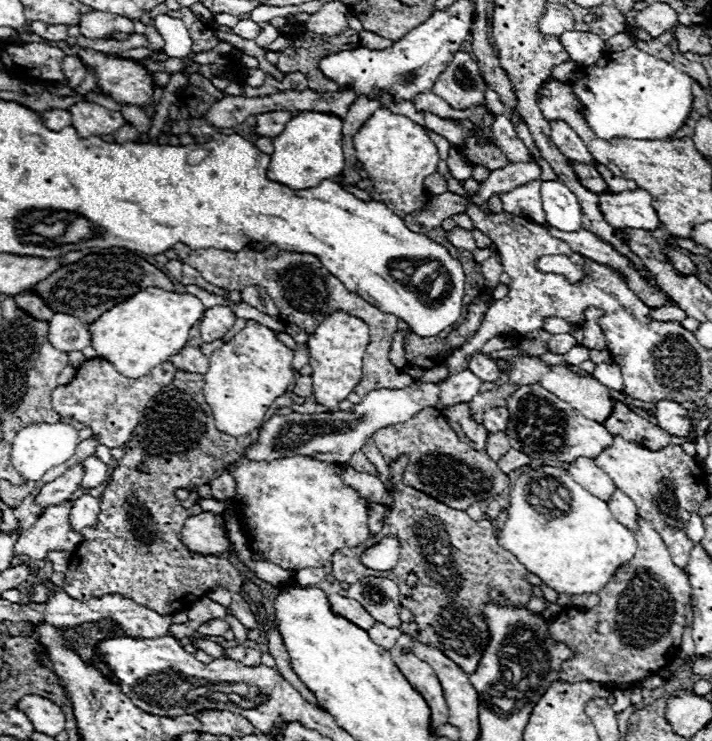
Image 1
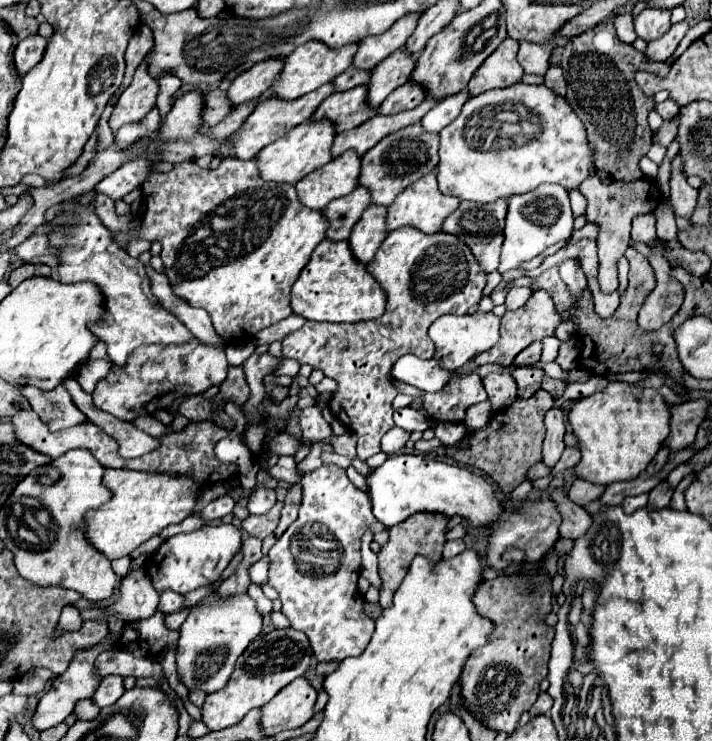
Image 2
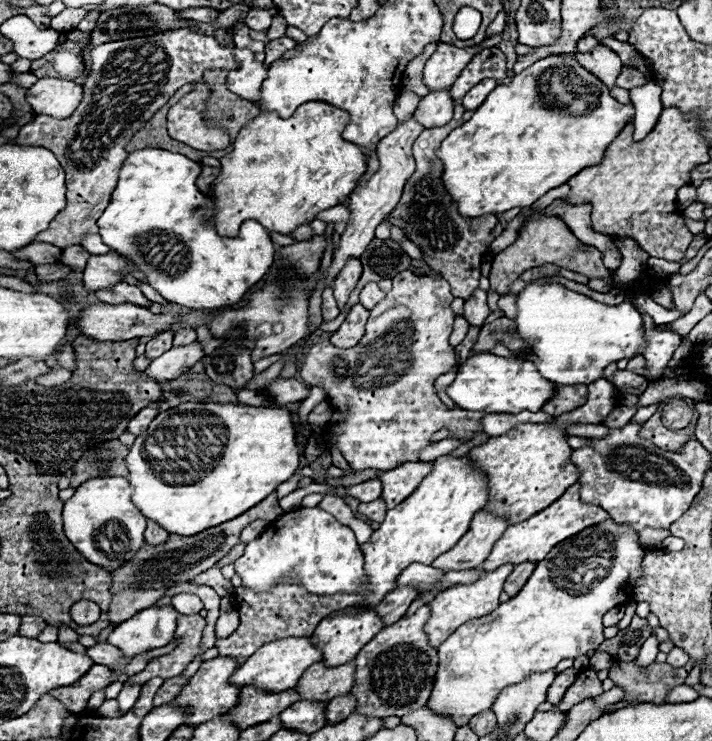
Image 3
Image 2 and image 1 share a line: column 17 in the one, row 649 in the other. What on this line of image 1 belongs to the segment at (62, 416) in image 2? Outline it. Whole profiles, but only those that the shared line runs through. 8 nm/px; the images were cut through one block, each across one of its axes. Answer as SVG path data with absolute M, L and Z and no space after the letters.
M374 624L374 626L368 630L368 634L370 634L370 638L372 638L378 646L382 646L384 650L390 650L390 648L396 644L396 638L400 636L400 630L388 628L388 626L384 626L384 624Z

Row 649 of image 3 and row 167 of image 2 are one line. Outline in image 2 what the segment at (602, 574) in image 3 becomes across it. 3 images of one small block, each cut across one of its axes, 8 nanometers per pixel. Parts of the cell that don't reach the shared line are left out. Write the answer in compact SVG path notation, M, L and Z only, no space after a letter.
M518 82L502 90L488 90L484 94L472 96L468 104L462 106L458 118L454 118L440 132L438 186L444 194L458 196L460 200L486 204L532 192L540 184L560 184L566 190L574 190L588 176L596 174L598 168L594 164L594 148L588 144L582 120L576 116L564 96L556 96L546 86L528 86Z

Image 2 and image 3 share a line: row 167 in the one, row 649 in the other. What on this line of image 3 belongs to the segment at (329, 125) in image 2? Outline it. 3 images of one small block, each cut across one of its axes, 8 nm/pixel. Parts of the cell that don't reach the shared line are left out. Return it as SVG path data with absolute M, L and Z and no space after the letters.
M310 636L306 638L282 638L268 642L260 646L234 674L232 674L232 684L236 686L264 686L264 690L288 690L298 684L300 676L312 662L318 662L322 656L322 650L312 642Z

